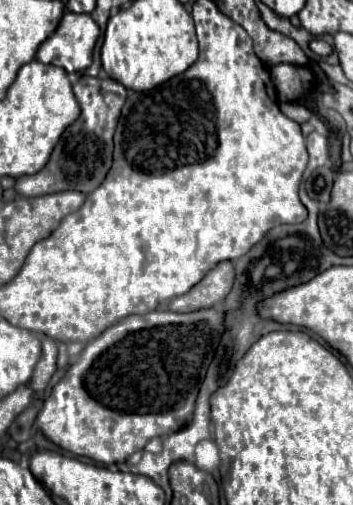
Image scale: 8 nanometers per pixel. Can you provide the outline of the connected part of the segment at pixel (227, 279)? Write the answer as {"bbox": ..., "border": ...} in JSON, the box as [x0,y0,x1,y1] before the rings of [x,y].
{"bbox":[170,261,234,313],"border":[[[222,261],[206,277],[194,285],[188,293],[174,297],[170,301],[170,309],[178,313],[190,313],[206,307],[214,307],[224,301],[226,293],[230,293],[230,285],[234,285],[234,263]]]}

